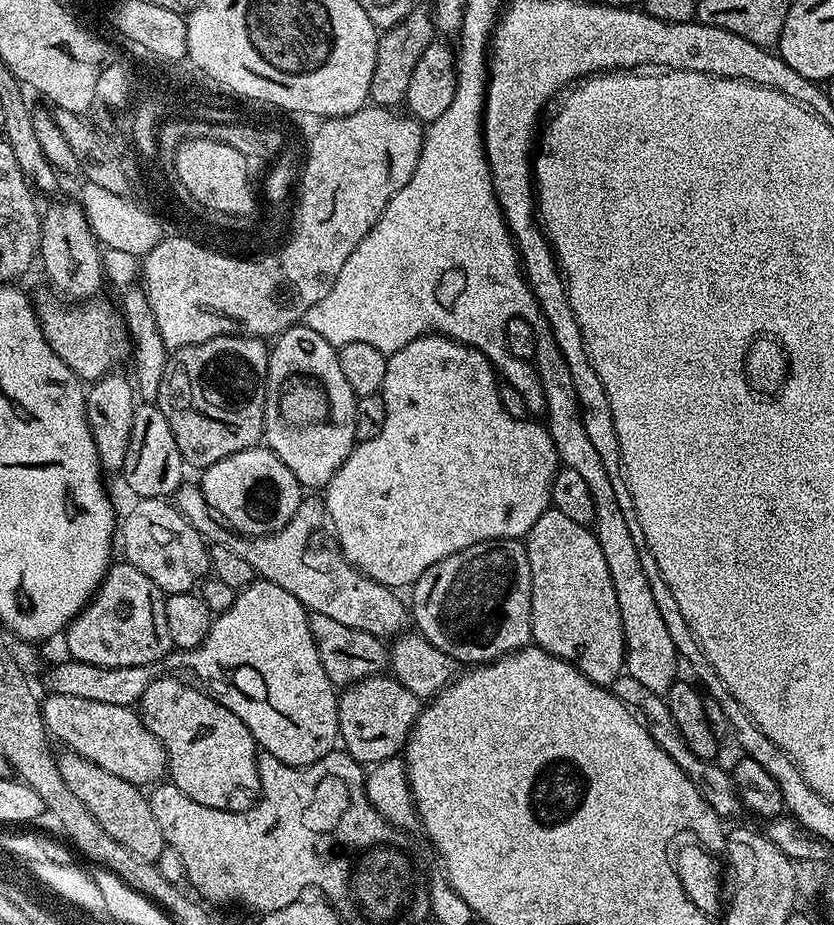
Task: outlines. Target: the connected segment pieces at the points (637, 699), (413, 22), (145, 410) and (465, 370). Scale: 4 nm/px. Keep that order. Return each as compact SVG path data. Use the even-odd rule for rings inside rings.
M627 674L620 675L610 685L610 690L644 723L650 738L654 738L654 742L658 742L658 746L662 746L662 750L666 750L666 754L670 754L670 758L674 758L674 762L682 766L684 773L695 782L702 798L710 802L710 806L720 817L729 818L728 816L736 816L742 812L740 795L736 792L736 783L732 781L731 771L727 767L719 768L719 763L698 758L698 754L694 754L694 750L686 746L686 738L682 738L682 730L678 730L678 722L674 722L674 714L670 714L670 706L661 693L646 690L646 686L638 682L638 678Z
M417 6L406 14L401 24L395 24L377 39L374 74L370 78L368 91L369 101L375 107L395 109L404 104L406 90L410 86L410 77L414 75L414 66L418 66L422 50L426 50L426 46L434 42L436 35L436 24L432 21L431 11L427 7Z
M137 403L134 422L130 422L130 442L126 446L126 462L122 469L122 477L133 497L145 500L171 497L185 483L184 471L186 465L178 450L178 442L174 442L174 430L170 430L170 422L166 422L166 414L162 414L160 405Z
M435 334L419 336L414 342L402 346L402 350L388 356L382 395L386 406L386 423L382 425L382 434L378 434L378 438L359 441L322 492L324 509L328 512L332 531L344 552L344 557L356 567L357 572L366 574L371 580L384 584L387 588L407 589L415 584L416 579L430 566L434 566L434 562L442 562L450 554L466 550L466 546L474 546L487 540L514 540L527 537L534 522L538 522L543 512L549 511L552 479L556 477L558 467L554 442L543 423L532 418L519 420L506 414L506 406L502 406L500 397L498 373L477 348L460 344L456 340L451 340L449 336Z

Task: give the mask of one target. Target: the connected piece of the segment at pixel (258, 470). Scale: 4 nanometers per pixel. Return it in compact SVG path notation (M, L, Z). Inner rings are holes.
M267 446L230 454L203 469L199 476L198 487L208 505L241 536L265 536L282 530L294 518L294 510L298 510L302 499L298 478Z

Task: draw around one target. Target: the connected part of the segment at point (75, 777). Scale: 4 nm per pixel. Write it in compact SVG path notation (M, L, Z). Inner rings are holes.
M64 750L61 753L58 763L66 786L78 794L78 799L86 805L86 810L94 814L98 826L102 826L102 830L106 830L114 842L122 842L126 850L138 854L138 858L159 861L166 845L158 818L154 818L148 805L147 795L137 785L118 778L118 774L110 774L110 770L102 770L102 766L82 758L76 752Z

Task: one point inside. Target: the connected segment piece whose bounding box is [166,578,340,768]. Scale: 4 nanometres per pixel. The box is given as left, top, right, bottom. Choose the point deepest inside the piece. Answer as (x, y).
(258, 659)

